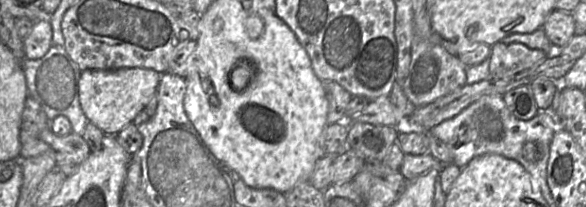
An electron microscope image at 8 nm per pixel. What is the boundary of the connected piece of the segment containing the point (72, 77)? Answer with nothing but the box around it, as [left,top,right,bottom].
[21,44,88,136]

